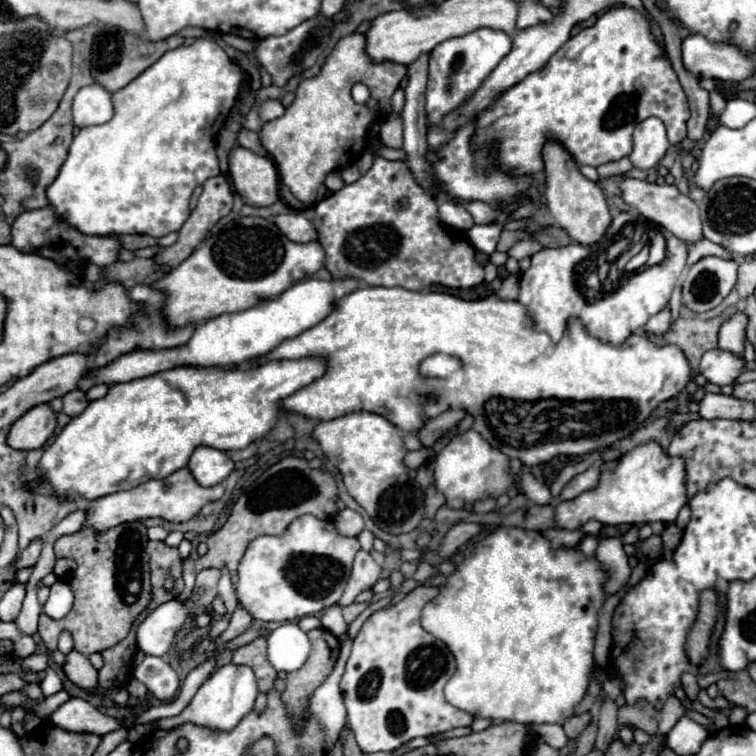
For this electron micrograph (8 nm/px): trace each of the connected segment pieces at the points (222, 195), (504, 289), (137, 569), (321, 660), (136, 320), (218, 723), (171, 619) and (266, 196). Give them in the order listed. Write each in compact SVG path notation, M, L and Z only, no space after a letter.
M218 175L204 183L204 191L198 199L196 209L184 223L184 227L178 233L178 241L170 247L166 247L156 259L164 265L178 267L206 237L206 233L216 225L218 219L226 217L232 211L232 189L226 181L226 177Z
M508 275L496 295L502 299L518 299L518 275Z
M140 521L118 525L104 535L94 535L92 531L84 529L56 539L56 559L72 557L76 559L78 569L70 577L70 585L76 595L72 611L62 621L54 621L44 613L40 615L38 631L50 653L56 651L58 635L64 629L72 633L74 647L82 655L106 651L118 645L130 633L134 621L150 603L150 571L148 555L144 551L146 543L146 527Z
M322 627L310 631L310 643L310 657L300 667L300 671L288 673L286 691L282 693L282 701L286 701L294 713L306 705L306 697L310 697L310 693L330 675L330 669L334 667L340 651L338 637Z
M136 285L130 289L130 299L134 303L140 305L140 309L132 315L132 323L130 325L124 325L124 327L114 327L108 331L106 335L106 341L102 341L94 353L94 365L92 365L92 371L100 371L102 367L110 365L112 361L116 361L120 355L126 355L130 351L136 351L136 349L168 349L168 347L178 347L178 345L184 345L188 343L188 339L192 337L194 333L194 325L188 325L184 329L166 329L166 321L162 319L160 315L160 309L162 309L162 303L164 303L164 297L162 293L154 291L152 287L146 287L146 285Z
M228 663L220 669L216 669L210 675L210 679L206 679L200 685L198 693L194 695L190 705L180 715L170 717L170 719L156 719L154 731L156 729L170 731L170 729L174 729L174 725L182 725L186 721L196 723L196 725L210 725L210 729L234 729L234 725L238 725L238 721L254 707L256 693L258 693L258 685L256 685L254 671L248 665Z
M172 599L168 603L162 603L156 611L152 611L146 621L140 623L138 627L138 649L142 649L146 655L156 655L162 657L168 653L174 635L186 619L190 617L188 603L180 599Z
M234 147L230 151L230 175L246 205L268 207L280 199L278 169L268 157L250 153L250 149Z

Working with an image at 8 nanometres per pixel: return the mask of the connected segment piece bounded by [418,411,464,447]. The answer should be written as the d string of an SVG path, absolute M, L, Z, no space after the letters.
M446 411L442 415L438 415L436 419L430 419L420 431L418 431L418 439L424 447L434 447L434 443L450 433L460 421L464 419L464 411Z

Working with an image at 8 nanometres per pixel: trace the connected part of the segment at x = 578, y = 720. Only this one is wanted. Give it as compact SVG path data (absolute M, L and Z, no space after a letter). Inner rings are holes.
M586 711L586 713L574 715L574 717L564 725L564 729L566 729L566 733L568 733L570 739L576 739L576 737L590 725L590 721L592 721L592 715Z

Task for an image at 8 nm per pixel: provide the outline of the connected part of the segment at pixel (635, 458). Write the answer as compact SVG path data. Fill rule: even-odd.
M648 441L622 455L614 469L602 471L594 489L584 491L574 501L560 503L556 507L556 527L580 529L590 519L600 521L602 525L672 523L678 511L688 503L686 485L684 457L672 457L658 441Z

